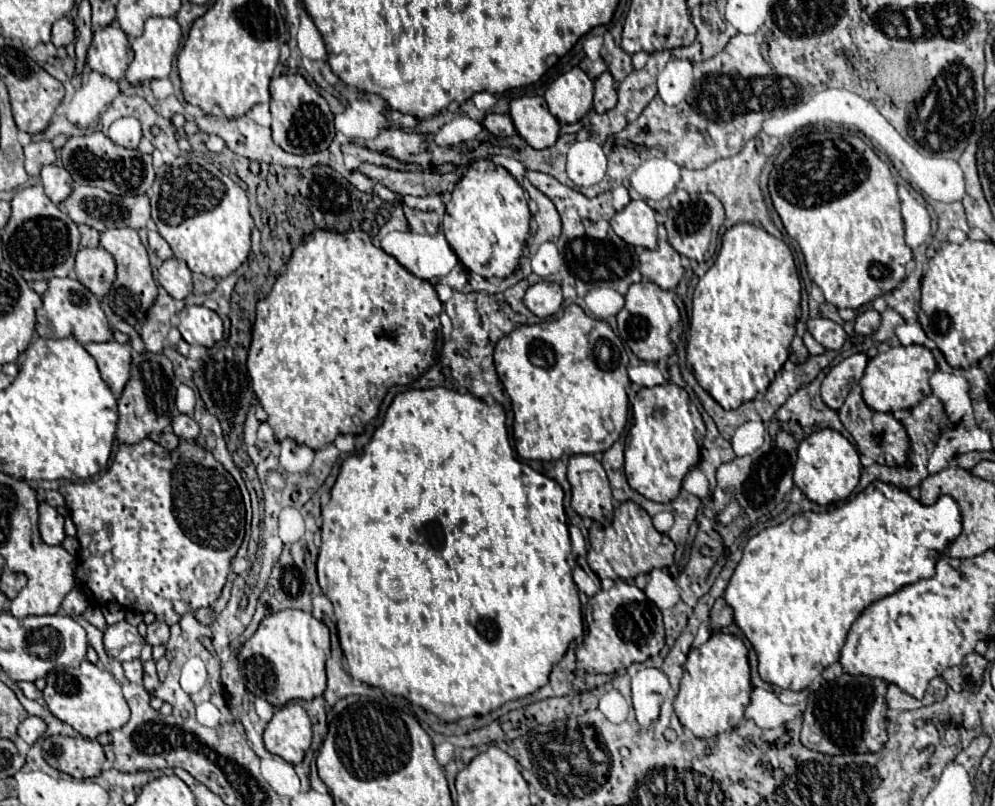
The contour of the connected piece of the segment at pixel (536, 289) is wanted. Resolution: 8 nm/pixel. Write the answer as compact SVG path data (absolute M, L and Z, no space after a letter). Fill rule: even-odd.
M540 281L536 285L532 285L526 291L524 303L526 307L538 315L538 317L552 317L560 311L564 297L562 297L562 289L558 283L548 283L548 281Z

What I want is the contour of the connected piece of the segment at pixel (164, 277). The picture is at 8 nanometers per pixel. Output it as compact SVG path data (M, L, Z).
M166 259L158 269L158 281L174 299L184 299L192 293L192 271L180 259Z

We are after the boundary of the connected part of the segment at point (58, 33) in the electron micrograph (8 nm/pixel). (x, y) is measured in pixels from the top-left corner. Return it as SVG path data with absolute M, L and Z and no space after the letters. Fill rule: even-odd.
M62 17L62 19L58 19L56 23L54 23L54 27L52 27L52 43L56 45L56 47L60 47L60 45L70 45L70 43L74 43L74 39L76 39L76 27L74 27L74 21L72 21L72 17Z

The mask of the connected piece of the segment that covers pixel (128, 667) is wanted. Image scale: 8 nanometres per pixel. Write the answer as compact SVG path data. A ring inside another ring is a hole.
M140 659L122 663L122 667L124 667L124 673L126 673L130 683L138 683L138 685L142 683L142 663L140 663Z

